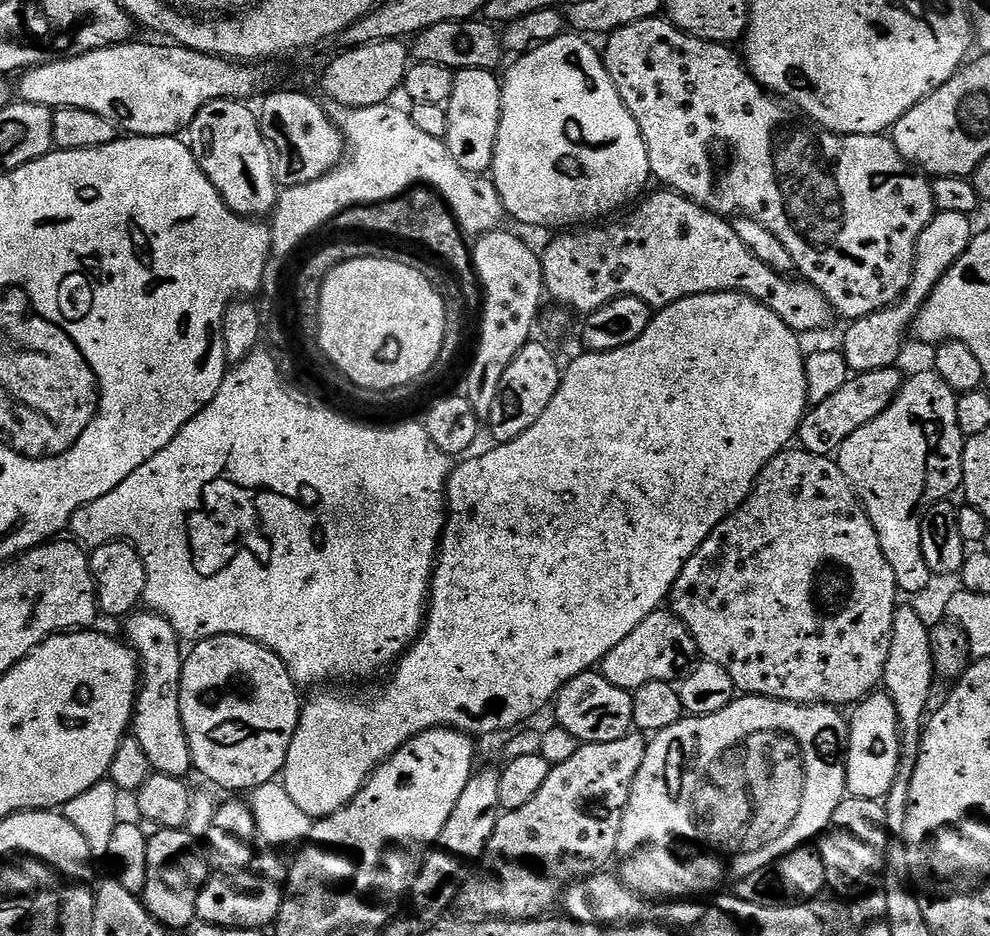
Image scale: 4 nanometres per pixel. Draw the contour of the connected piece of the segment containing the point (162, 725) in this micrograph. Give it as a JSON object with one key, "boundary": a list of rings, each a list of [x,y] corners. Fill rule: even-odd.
{"boundary":[[[137,610],[123,624],[126,643],[136,653],[140,666],[136,709],[132,711],[130,725],[131,735],[135,736],[138,746],[142,746],[153,772],[187,777],[187,772],[191,773],[193,767],[180,709],[180,683],[186,659],[185,653],[180,653],[180,635],[176,633],[174,626],[170,626],[166,617],[151,610]]]}

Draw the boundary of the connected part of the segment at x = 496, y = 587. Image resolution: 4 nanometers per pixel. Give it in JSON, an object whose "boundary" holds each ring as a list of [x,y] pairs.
{"boundary":[[[711,292],[710,294],[694,294],[690,298],[682,298],[670,306],[659,309],[653,315],[650,326],[646,326],[646,330],[642,330],[642,335],[634,338],[634,342],[630,342],[630,346],[618,346],[618,350],[606,350],[605,352],[585,351],[584,356],[580,356],[577,360],[572,360],[569,364],[566,364],[560,377],[558,394],[554,394],[554,398],[550,398],[550,406],[546,406],[545,412],[542,413],[542,418],[538,418],[538,422],[534,422],[534,426],[530,426],[530,430],[518,434],[518,438],[514,438],[510,442],[492,446],[489,452],[484,452],[481,456],[476,456],[477,454],[469,455],[457,463],[461,463],[457,468],[455,465],[451,469],[446,489],[447,516],[444,522],[444,531],[440,534],[436,567],[432,569],[432,587],[428,593],[428,610],[424,626],[420,629],[420,637],[396,661],[390,672],[392,677],[377,692],[364,692],[361,696],[351,696],[348,692],[320,692],[309,704],[307,701],[301,707],[300,721],[296,727],[294,738],[290,742],[290,750],[286,754],[286,762],[282,773],[282,783],[286,794],[290,794],[291,800],[304,813],[311,816],[313,821],[321,820],[323,816],[334,814],[334,810],[340,810],[342,806],[346,806],[358,794],[358,790],[362,790],[362,786],[372,775],[373,770],[386,758],[393,756],[406,741],[417,736],[420,732],[425,732],[431,728],[457,728],[460,732],[467,732],[473,738],[481,738],[480,736],[488,736],[491,732],[504,732],[507,728],[510,728],[509,730],[515,729],[517,726],[531,721],[528,719],[531,716],[538,715],[547,704],[549,707],[555,701],[556,693],[560,691],[563,684],[570,682],[578,674],[595,669],[597,665],[604,661],[606,654],[610,654],[610,650],[614,650],[614,646],[618,646],[618,642],[622,642],[622,638],[626,638],[626,634],[630,634],[630,630],[634,630],[634,626],[638,626],[638,622],[642,622],[652,612],[657,611],[663,605],[660,604],[663,600],[665,603],[669,599],[678,574],[682,574],[682,566],[686,566],[686,562],[698,550],[698,546],[702,546],[702,542],[706,537],[730,513],[740,507],[741,502],[752,492],[752,488],[760,476],[760,471],[779,452],[785,451],[791,445],[788,444],[791,440],[793,443],[794,437],[800,431],[800,423],[805,411],[809,407],[808,391],[806,390],[806,370],[804,369],[806,352],[805,349],[800,349],[800,340],[801,337],[793,332],[790,326],[786,326],[786,322],[782,322],[782,318],[778,318],[778,314],[774,314],[774,310],[762,306],[762,302],[758,302],[741,292]]]}

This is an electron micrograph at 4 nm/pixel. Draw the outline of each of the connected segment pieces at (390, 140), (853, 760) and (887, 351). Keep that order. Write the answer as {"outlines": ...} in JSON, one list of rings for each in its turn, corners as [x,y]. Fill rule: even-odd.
{"outlines":[[[[389,102],[365,108],[337,107],[336,113],[334,111],[331,113],[332,123],[340,129],[340,135],[344,137],[346,155],[334,170],[327,172],[322,178],[302,186],[285,188],[277,195],[276,206],[270,216],[273,257],[290,255],[311,232],[318,231],[323,224],[331,225],[337,214],[345,212],[347,208],[353,208],[359,204],[377,204],[383,200],[401,196],[409,188],[417,186],[431,188],[448,203],[448,208],[460,224],[460,231],[465,237],[479,238],[503,225],[500,223],[506,220],[504,203],[500,201],[500,195],[496,193],[496,187],[491,178],[484,174],[473,174],[462,170],[462,166],[458,166],[458,162],[450,158],[443,140],[430,138],[430,134],[418,130],[418,126],[414,126],[411,115],[405,109],[403,112],[394,105],[395,103]]],[[[885,692],[865,696],[849,715],[848,743],[845,745],[845,791],[851,797],[882,800],[888,795],[900,761],[900,733],[897,710]]],[[[937,212],[926,226],[926,230],[918,234],[918,242],[914,246],[914,270],[910,278],[910,286],[904,295],[890,307],[853,320],[847,325],[842,351],[853,373],[890,368],[897,363],[896,359],[904,348],[904,335],[907,332],[909,335],[915,318],[920,313],[920,307],[930,298],[934,286],[942,282],[950,266],[954,266],[954,262],[958,262],[958,258],[966,254],[974,235],[972,222],[974,222],[973,217],[966,214]]]]}

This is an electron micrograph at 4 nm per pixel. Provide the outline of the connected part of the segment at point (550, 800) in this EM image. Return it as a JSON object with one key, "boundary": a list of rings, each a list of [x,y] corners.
{"boundary":[[[633,730],[628,735],[618,738],[618,742],[602,742],[601,744],[581,744],[580,748],[574,754],[574,758],[570,758],[566,762],[549,767],[546,782],[542,782],[542,790],[538,790],[538,794],[534,794],[534,798],[530,798],[530,802],[526,802],[526,806],[518,806],[518,810],[510,810],[504,812],[499,817],[494,826],[494,834],[490,834],[488,839],[487,859],[492,859],[496,863],[496,873],[493,876],[480,876],[465,880],[462,889],[462,904],[468,908],[473,908],[473,913],[479,914],[481,917],[501,916],[507,920],[538,920],[553,911],[552,908],[557,907],[558,901],[561,899],[562,893],[568,885],[575,880],[583,880],[585,876],[592,876],[596,872],[605,871],[609,867],[612,856],[617,855],[616,843],[620,837],[620,827],[622,826],[622,818],[624,811],[628,805],[630,798],[630,790],[632,783],[638,772],[638,766],[642,764],[642,758],[648,749],[648,740],[641,733]]]}

